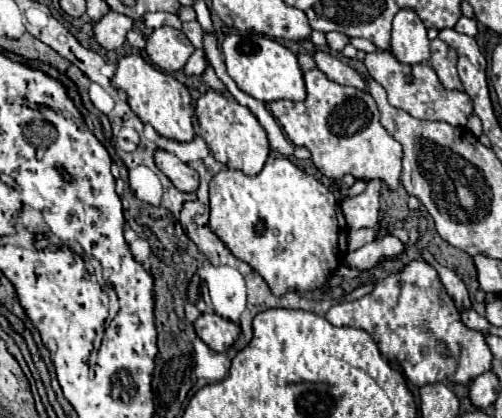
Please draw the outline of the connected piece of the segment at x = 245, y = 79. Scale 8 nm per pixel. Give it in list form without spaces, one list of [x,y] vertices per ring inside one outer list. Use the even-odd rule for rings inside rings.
[[[229,35],[223,45],[221,53],[225,57],[227,73],[229,77],[237,83],[237,87],[263,101],[271,103],[277,99],[291,99],[291,101],[303,101],[305,99],[305,81],[303,81],[303,71],[297,63],[297,57],[285,49],[281,43],[267,39],[263,35]]]

